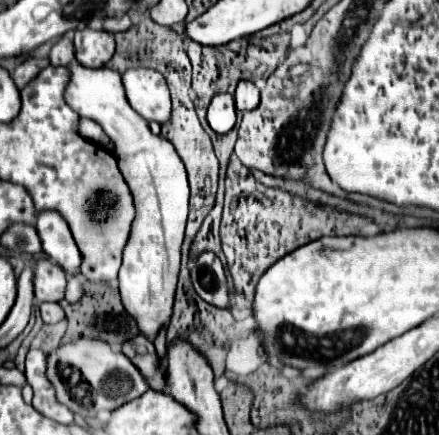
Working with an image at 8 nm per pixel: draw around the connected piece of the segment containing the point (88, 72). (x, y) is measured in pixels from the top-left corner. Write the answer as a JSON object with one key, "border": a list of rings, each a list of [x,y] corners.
{"border":[[[78,61],[70,63],[70,83],[66,85],[66,103],[86,119],[96,121],[104,133],[114,143],[114,155],[118,159],[118,167],[130,187],[136,217],[132,223],[130,239],[124,247],[124,263],[120,267],[120,299],[126,311],[134,317],[138,327],[142,327],[142,335],[150,337],[154,341],[162,326],[167,326],[170,321],[178,275],[181,263],[181,246],[184,240],[186,222],[189,213],[190,188],[184,165],[178,159],[178,153],[174,151],[172,143],[168,143],[164,137],[154,135],[148,127],[148,121],[144,121],[128,103],[126,91],[122,91],[120,73],[110,67],[100,69],[86,69]]]}

